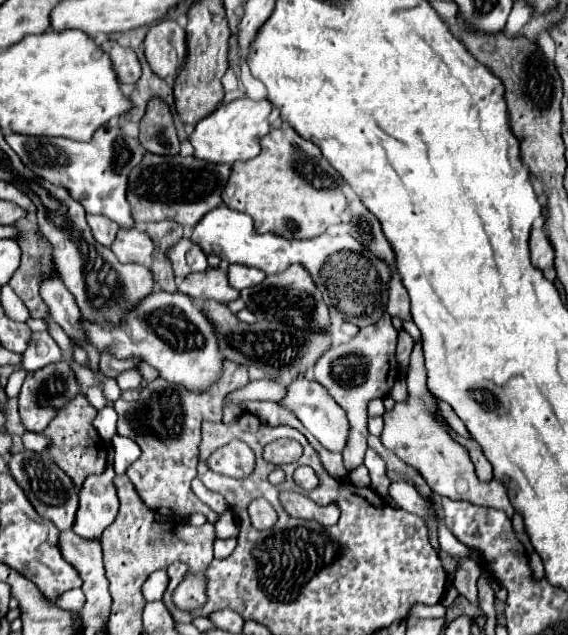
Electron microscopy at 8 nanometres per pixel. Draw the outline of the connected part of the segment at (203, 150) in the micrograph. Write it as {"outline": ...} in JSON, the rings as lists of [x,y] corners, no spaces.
{"outline":[[[237,99],[227,105],[219,105],[211,115],[201,119],[193,133],[189,135],[189,141],[195,149],[193,157],[201,161],[211,161],[211,163],[235,163],[235,161],[249,161],[253,159],[261,147],[259,139],[269,133],[269,123],[267,115],[273,107],[269,101],[253,101],[253,99]]]}

